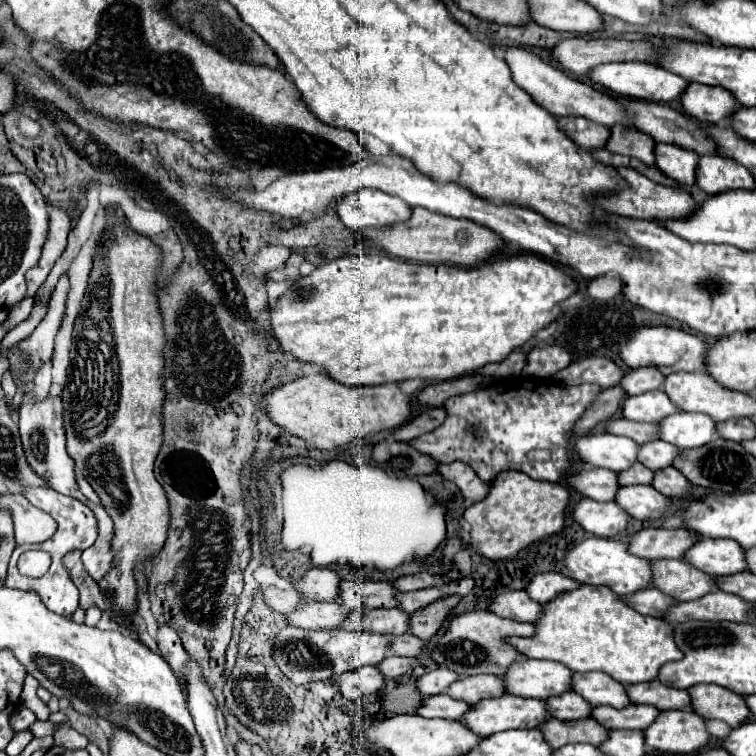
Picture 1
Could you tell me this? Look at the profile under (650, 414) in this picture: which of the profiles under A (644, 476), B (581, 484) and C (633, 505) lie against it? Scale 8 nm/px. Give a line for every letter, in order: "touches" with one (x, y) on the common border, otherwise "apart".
A: apart
B: apart
C: apart

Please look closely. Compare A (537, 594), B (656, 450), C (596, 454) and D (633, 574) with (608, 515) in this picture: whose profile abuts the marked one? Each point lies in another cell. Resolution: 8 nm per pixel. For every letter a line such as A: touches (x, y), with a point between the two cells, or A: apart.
A: apart
B: apart
C: apart
D: touches (606, 537)

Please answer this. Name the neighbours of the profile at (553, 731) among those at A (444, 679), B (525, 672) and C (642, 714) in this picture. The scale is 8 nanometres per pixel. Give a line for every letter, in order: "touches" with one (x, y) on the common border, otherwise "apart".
A: apart
B: apart
C: touches (601, 723)

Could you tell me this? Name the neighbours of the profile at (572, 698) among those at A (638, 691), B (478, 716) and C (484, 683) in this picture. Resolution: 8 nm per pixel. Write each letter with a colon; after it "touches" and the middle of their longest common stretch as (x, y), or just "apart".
A: apart
B: touches (547, 709)
C: apart

